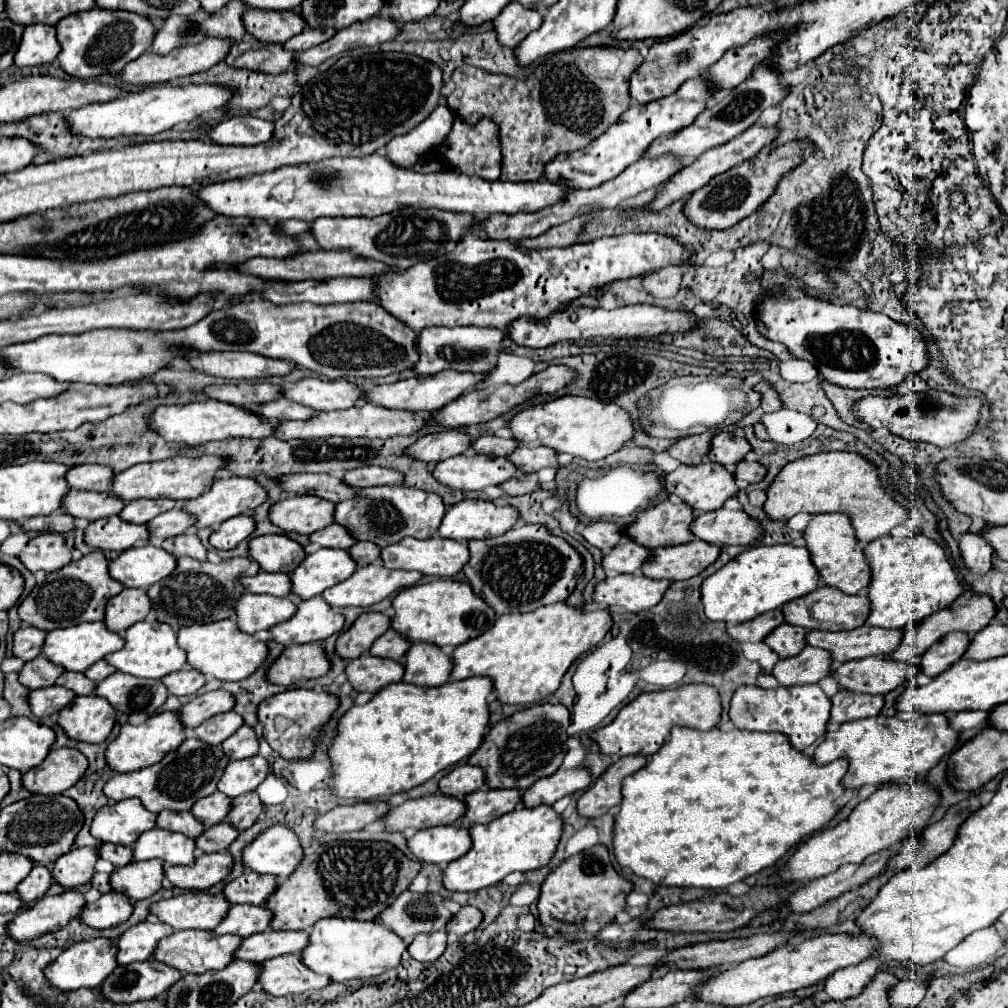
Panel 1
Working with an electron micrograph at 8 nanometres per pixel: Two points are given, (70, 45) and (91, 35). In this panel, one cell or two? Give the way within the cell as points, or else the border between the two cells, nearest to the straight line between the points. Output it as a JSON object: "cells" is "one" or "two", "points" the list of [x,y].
{"cells":"one","points":[[80,39]]}

